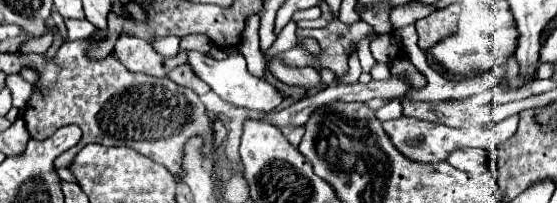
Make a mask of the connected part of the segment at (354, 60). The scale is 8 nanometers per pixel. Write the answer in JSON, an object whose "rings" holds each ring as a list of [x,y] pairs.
{"rings":[[[351,45],[351,53],[349,53],[349,73],[341,79],[337,79],[337,83],[355,83],[359,81],[361,75],[361,65],[359,65],[359,57],[357,57],[357,49],[355,45]]]}

